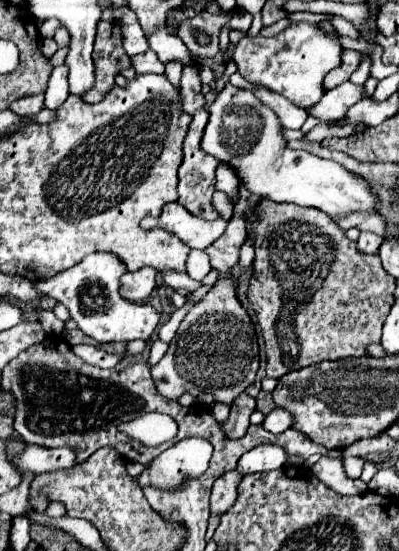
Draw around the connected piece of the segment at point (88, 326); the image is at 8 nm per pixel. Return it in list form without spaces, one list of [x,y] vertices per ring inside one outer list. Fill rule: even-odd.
[[[95,252],[89,254],[77,266],[59,272],[49,280],[35,280],[35,288],[55,302],[63,304],[77,326],[91,338],[105,342],[129,342],[129,340],[149,340],[157,322],[159,314],[149,304],[135,304],[119,296],[119,278],[125,274],[125,264],[109,252]]]

